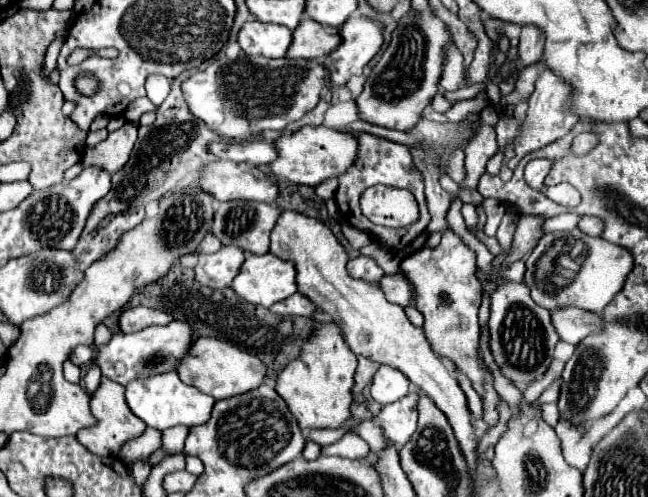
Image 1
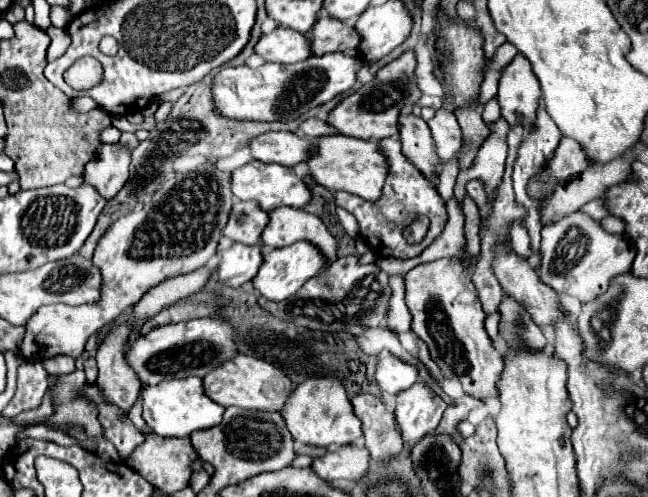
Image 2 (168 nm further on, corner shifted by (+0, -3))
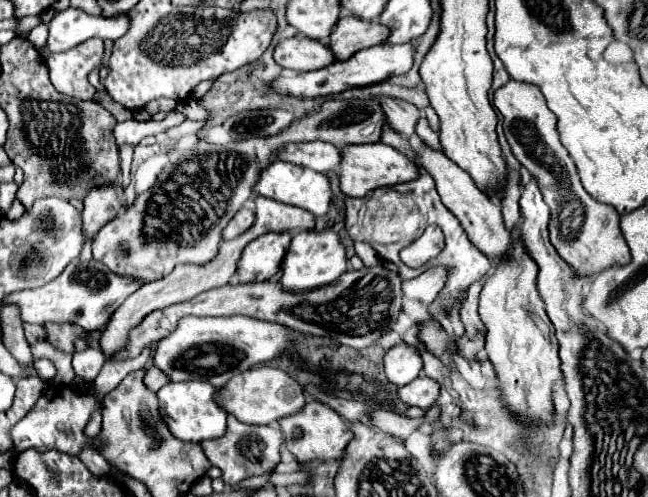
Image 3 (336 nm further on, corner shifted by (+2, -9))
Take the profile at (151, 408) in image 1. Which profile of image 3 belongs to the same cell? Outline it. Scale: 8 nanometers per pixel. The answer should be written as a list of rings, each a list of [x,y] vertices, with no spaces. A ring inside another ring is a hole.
[[[181,381],[181,383],[169,383],[163,389],[157,391],[161,411],[165,417],[169,417],[169,429],[175,437],[181,441],[203,441],[203,439],[217,439],[225,433],[225,421],[227,411],[217,403],[219,389],[213,385],[207,385],[207,381]]]

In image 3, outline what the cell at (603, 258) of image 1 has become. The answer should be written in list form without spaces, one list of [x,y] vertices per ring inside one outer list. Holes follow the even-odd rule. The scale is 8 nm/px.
[[[511,79],[507,85],[499,87],[494,92],[493,105],[503,117],[503,133],[505,133],[505,139],[507,139],[513,155],[529,171],[529,175],[535,177],[535,181],[539,181],[543,199],[551,209],[551,223],[549,223],[551,243],[555,245],[559,255],[571,267],[575,267],[579,275],[597,275],[607,267],[625,265],[629,261],[629,247],[619,231],[619,213],[615,213],[615,209],[611,209],[611,205],[603,205],[603,203],[591,199],[591,195],[583,189],[577,169],[575,169],[575,163],[571,161],[569,153],[563,149],[559,135],[555,131],[555,115],[547,109],[541,91],[535,85],[527,85],[527,83],[519,83],[519,81]]]

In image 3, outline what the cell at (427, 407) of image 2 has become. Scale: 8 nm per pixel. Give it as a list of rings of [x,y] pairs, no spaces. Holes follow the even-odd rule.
[[[417,377],[399,389],[399,397],[407,405],[429,409],[439,397],[439,383],[431,377]]]

